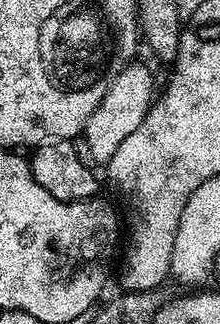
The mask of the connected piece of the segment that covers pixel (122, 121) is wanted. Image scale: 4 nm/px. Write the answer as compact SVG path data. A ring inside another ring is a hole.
M127 66L123 73L118 76L114 86L105 94L98 104L95 112L88 120L85 129L87 146L91 154L90 159L96 164L106 165L119 153L123 140L135 132L142 123L153 104L153 86L155 82L149 69L137 66Z

